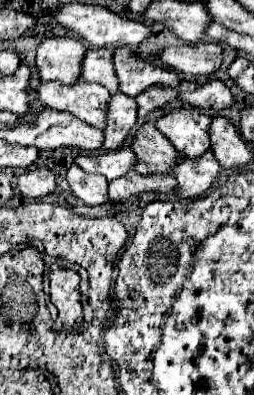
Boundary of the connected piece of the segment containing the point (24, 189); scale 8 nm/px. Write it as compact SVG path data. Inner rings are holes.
M35 167L35 169L19 175L17 187L19 187L21 195L27 197L27 199L43 197L43 195L53 193L53 189L55 189L55 175L49 169L45 169L45 167Z

